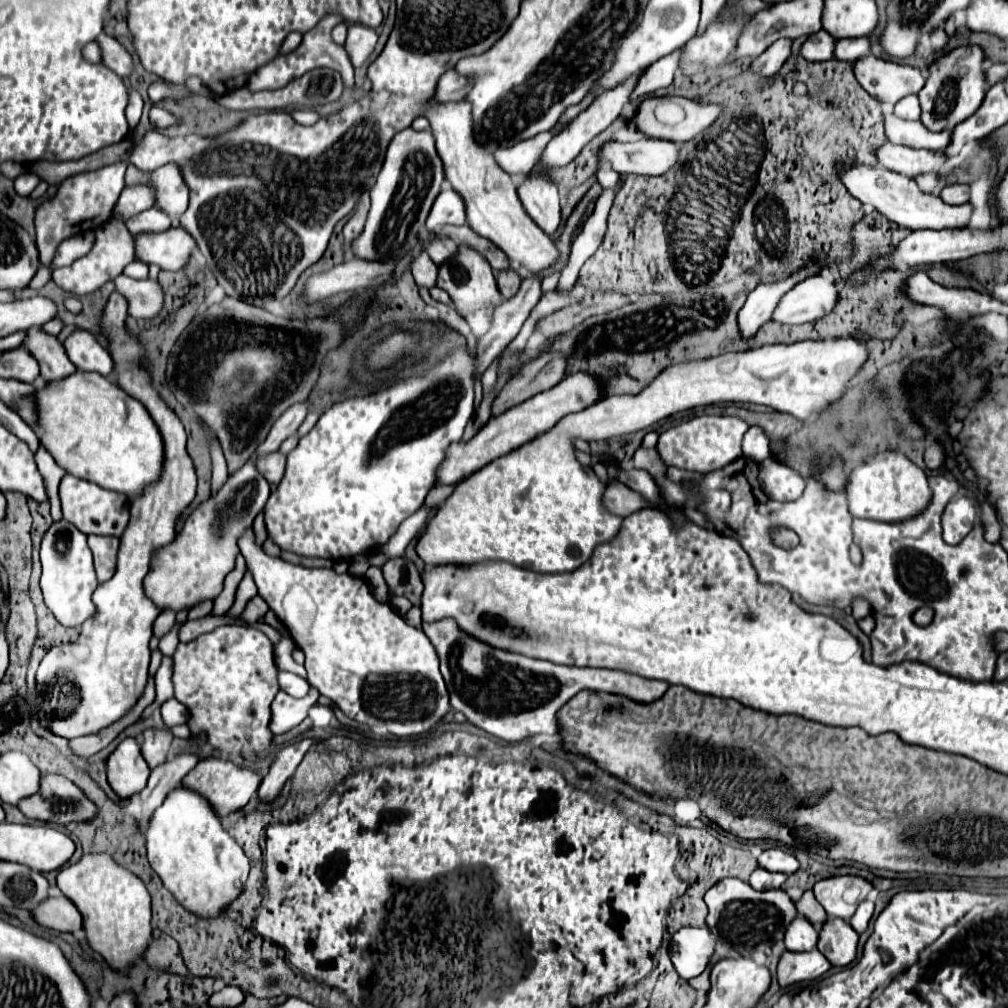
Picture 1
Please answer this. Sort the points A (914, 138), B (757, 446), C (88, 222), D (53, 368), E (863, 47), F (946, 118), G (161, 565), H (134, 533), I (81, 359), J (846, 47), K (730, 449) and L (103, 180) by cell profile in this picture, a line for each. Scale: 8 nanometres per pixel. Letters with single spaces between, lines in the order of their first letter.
A
B
C L
D
E J
F
G
H
I
K

